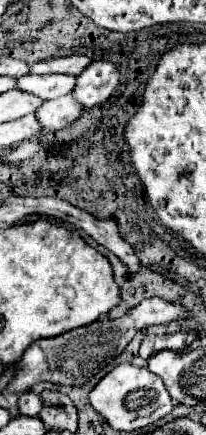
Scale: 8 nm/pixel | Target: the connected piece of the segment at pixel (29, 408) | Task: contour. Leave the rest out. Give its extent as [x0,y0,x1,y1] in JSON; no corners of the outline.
[18,391,42,417]

